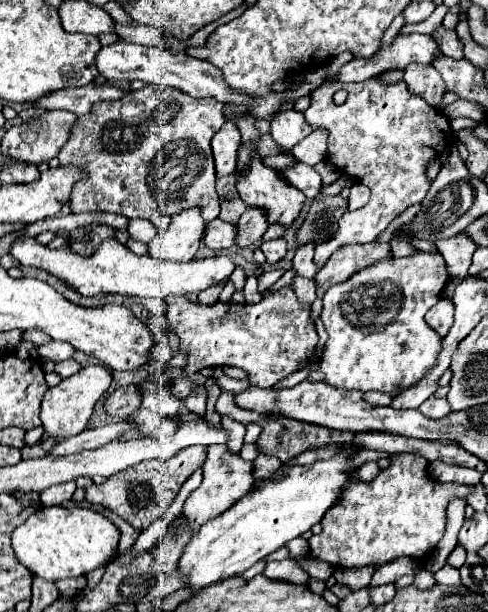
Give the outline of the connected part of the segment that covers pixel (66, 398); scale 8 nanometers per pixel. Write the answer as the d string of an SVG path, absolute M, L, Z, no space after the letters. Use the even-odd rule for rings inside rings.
M90 365L78 371L76 375L72 375L70 381L62 381L60 385L56 385L54 391L48 391L42 399L42 415L40 415L46 435L52 437L54 441L64 441L68 437L82 433L94 413L94 405L108 391L110 383L112 383L112 375L106 367Z

